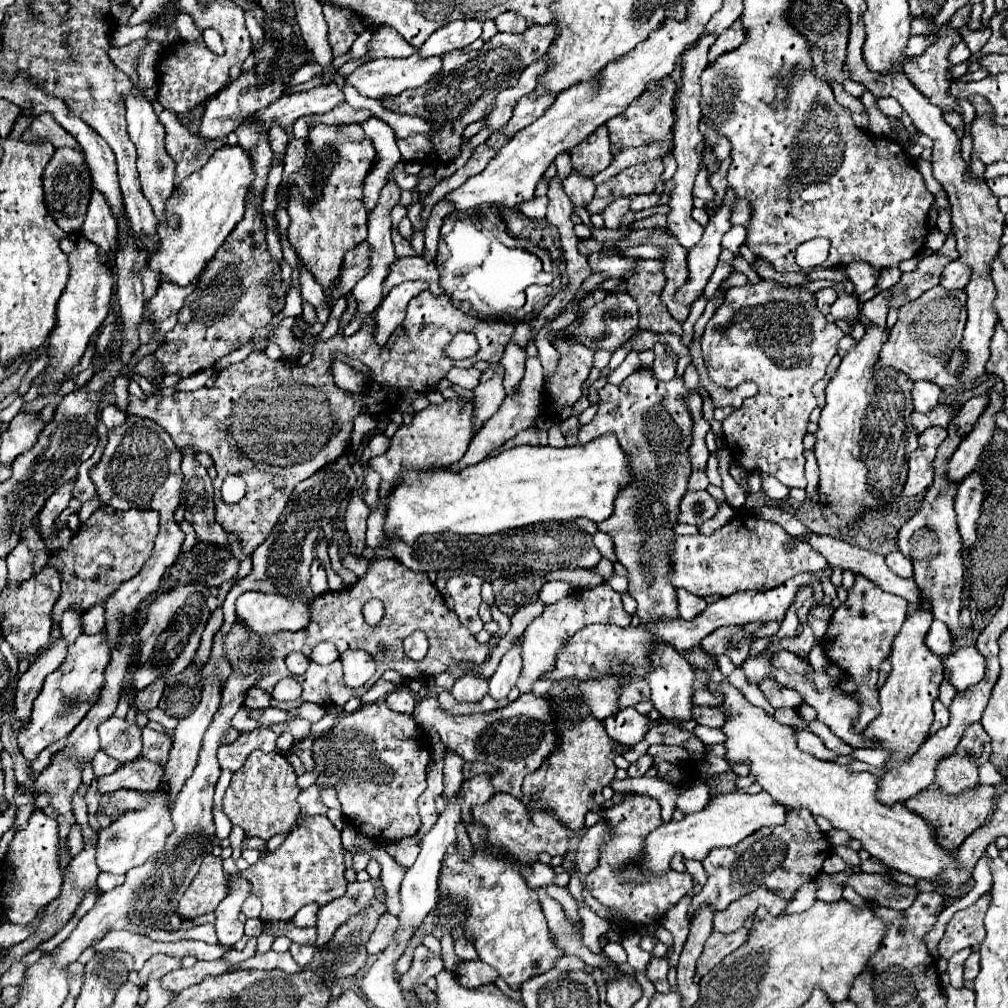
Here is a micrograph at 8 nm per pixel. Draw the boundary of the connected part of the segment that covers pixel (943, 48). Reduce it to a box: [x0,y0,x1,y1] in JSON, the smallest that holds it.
[905,27,961,111]

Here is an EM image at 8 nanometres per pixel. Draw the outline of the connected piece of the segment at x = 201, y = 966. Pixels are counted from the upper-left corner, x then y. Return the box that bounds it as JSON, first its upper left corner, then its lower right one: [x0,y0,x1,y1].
[163,959,233,993]

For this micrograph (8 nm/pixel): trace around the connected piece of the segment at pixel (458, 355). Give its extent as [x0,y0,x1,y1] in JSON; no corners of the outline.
[447,333,475,359]

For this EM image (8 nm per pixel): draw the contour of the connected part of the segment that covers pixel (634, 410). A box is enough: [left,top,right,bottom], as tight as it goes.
[577,369,693,623]

